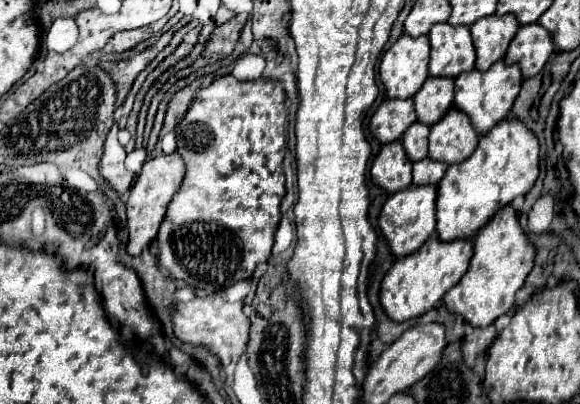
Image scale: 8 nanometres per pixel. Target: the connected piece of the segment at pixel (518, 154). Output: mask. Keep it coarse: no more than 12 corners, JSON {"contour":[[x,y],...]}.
{"contour":[[503,119],[449,165],[437,235],[473,237],[539,177],[539,141]]}

